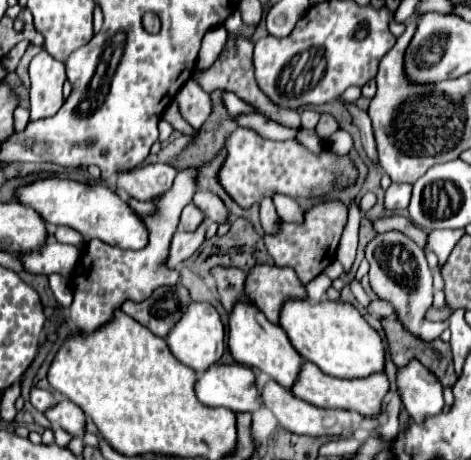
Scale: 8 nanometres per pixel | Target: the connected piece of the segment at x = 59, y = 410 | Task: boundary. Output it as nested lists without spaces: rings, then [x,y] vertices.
[[[56,396],[56,406],[48,408],[48,412],[44,412],[44,416],[50,420],[52,426],[60,426],[74,436],[82,436],[82,432],[84,432],[84,414],[68,398]]]

